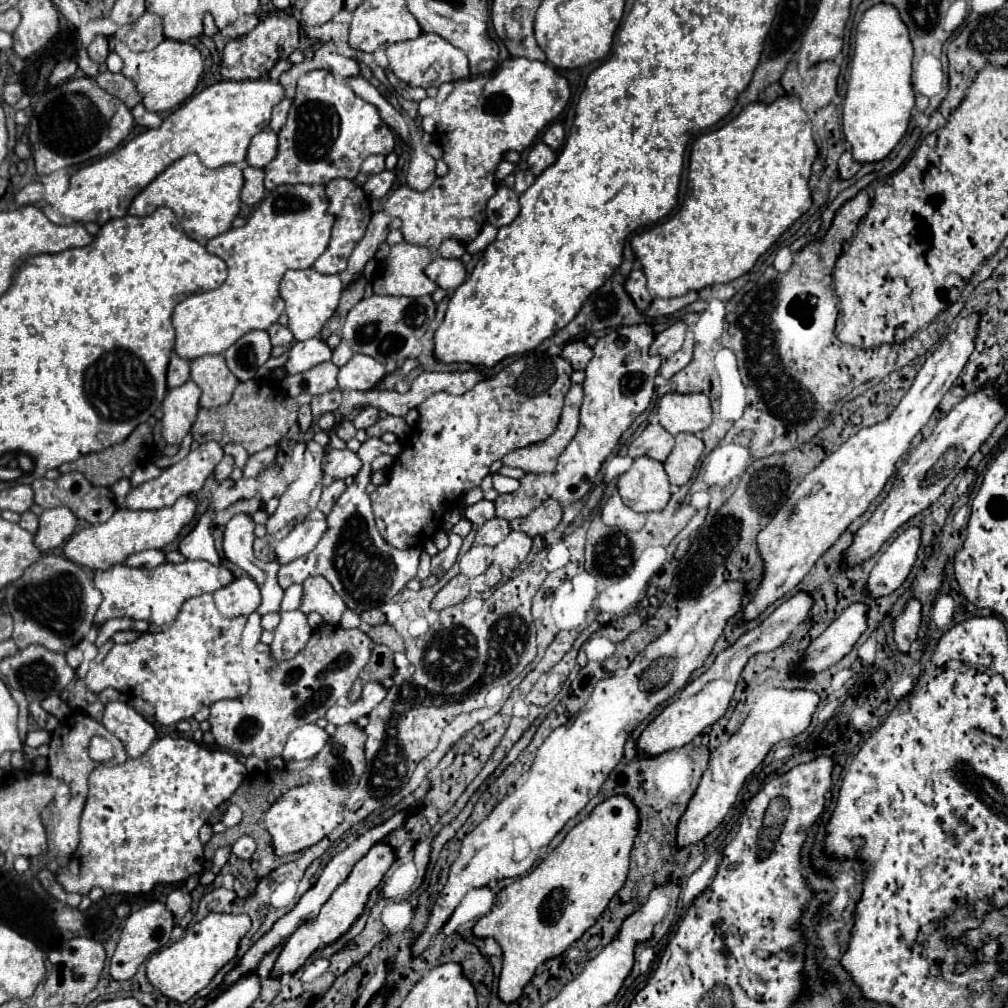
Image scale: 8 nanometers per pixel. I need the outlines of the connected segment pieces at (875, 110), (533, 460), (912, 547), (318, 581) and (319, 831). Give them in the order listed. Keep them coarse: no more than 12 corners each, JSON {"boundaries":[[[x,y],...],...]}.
{"boundaries":[[[897,10],[855,32],[843,134],[855,162],[889,156],[915,108]],[[573,384],[557,430],[501,462],[525,472],[553,472],[579,430],[583,386]],[[907,528],[865,582],[871,598],[895,592],[917,558],[919,530]],[[323,576],[303,582],[299,610],[337,624],[345,604]],[[313,782],[265,812],[277,856],[321,842],[341,820]]]}

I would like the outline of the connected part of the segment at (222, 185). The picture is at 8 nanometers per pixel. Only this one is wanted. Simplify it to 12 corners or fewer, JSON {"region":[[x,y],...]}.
{"region":[[197,154],[167,166],[131,202],[131,216],[169,206],[209,240],[231,226],[241,168]]}

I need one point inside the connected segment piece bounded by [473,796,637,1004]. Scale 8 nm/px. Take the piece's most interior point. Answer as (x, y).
(538, 917)

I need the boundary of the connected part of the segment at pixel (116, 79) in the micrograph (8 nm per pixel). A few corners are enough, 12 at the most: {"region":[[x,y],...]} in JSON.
{"region":[[99,74],[99,86],[125,102],[141,104],[137,88],[123,74]]}

